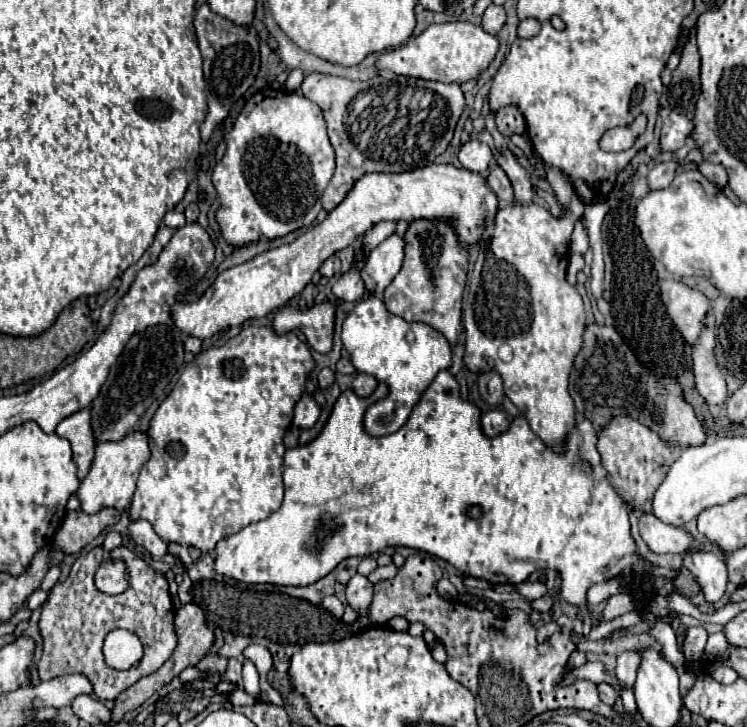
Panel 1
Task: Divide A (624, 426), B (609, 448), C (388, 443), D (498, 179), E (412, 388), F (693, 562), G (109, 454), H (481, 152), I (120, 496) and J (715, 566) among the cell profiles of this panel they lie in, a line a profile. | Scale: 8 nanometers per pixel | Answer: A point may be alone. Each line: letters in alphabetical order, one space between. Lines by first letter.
A B
C
D
E
F J
G I
H

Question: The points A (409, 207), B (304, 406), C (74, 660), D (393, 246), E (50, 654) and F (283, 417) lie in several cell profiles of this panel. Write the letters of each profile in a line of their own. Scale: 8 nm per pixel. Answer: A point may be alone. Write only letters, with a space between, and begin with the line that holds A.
A
B
C E
D
F

